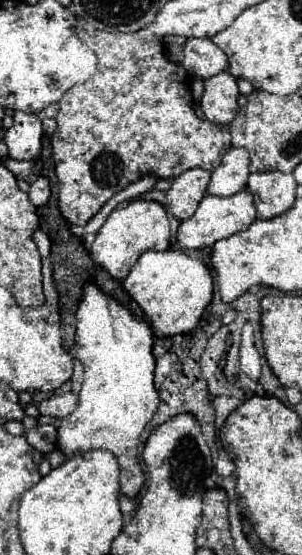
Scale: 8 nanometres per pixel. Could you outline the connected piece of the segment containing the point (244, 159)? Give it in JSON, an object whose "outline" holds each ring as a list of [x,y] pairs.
{"outline":[[[230,148],[220,166],[212,172],[212,180],[208,184],[208,194],[216,196],[232,196],[248,184],[250,176],[250,154],[244,148]]]}

